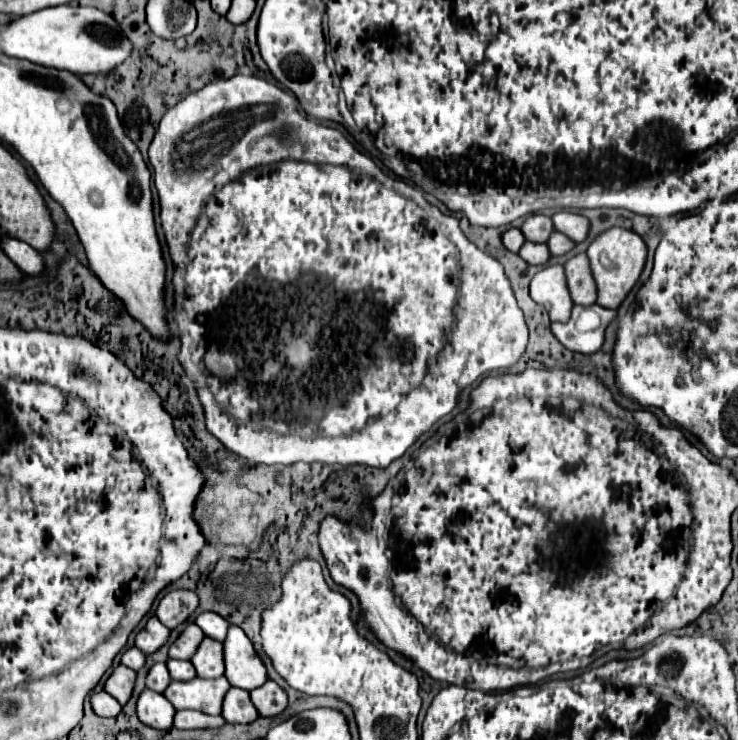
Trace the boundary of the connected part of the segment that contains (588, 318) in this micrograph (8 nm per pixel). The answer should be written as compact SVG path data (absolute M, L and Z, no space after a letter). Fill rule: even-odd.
M574 305L572 317L566 323L552 323L552 333L570 351L592 355L604 345L606 327L616 319L616 311L600 305Z

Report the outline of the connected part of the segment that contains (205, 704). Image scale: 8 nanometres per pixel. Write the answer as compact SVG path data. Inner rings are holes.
M194 677L190 681L172 681L164 691L164 697L180 711L194 709L208 715L220 715L222 701L230 683L226 677L220 679L200 679Z

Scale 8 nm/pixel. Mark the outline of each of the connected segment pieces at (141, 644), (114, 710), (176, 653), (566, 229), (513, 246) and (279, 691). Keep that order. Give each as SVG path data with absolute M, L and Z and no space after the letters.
M150 617L146 629L142 629L136 635L136 647L140 651L144 651L146 655L150 655L150 653L158 651L168 641L168 635L170 635L170 631L156 617Z
M96 691L92 695L92 707L94 707L94 713L100 717L116 717L122 711L122 705L106 691Z
M190 623L184 633L172 643L170 647L170 659L182 659L182 661L190 661L194 657L194 651L198 649L198 643L202 643L204 635L202 631Z
M560 211L560 213L556 213L552 217L552 221L554 221L556 231L566 233L576 243L584 241L588 237L588 233L590 233L590 221L584 215L578 215L578 213Z
M508 229L508 231L504 233L504 245L506 245L506 249L512 251L512 253L518 253L524 241L526 241L526 239L524 239L524 235L522 235L520 229Z
M270 679L262 687L250 691L250 697L252 697L252 703L256 705L256 709L258 709L258 713L262 717L280 715L288 707L286 691L278 683L274 683Z

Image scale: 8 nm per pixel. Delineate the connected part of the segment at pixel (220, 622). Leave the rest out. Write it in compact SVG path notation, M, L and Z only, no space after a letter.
M200 613L196 619L196 625L204 631L206 637L212 637L216 641L226 639L226 631L230 627L230 623L226 623L226 619L222 619L220 615L214 615L214 613Z

